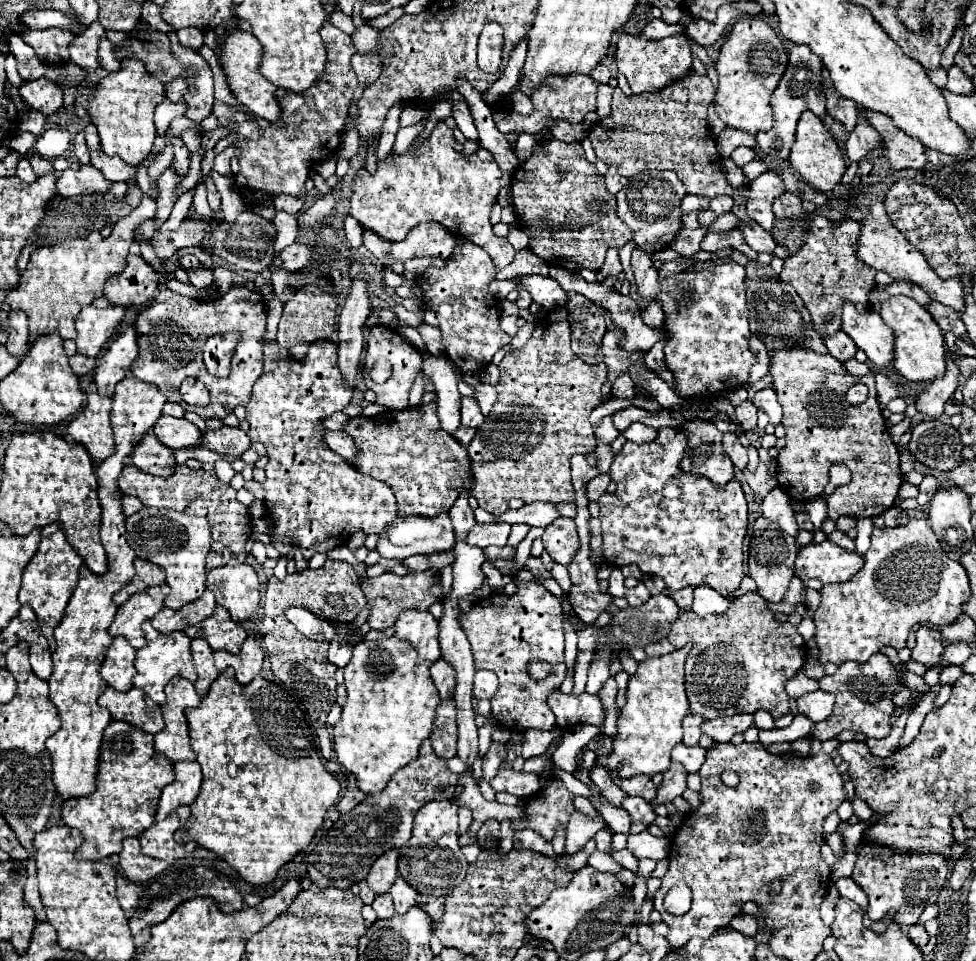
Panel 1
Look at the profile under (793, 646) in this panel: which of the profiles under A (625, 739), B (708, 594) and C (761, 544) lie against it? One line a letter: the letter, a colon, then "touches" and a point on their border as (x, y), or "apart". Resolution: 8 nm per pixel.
A: touches (685, 690)
B: touches (711, 614)
C: touches (762, 596)

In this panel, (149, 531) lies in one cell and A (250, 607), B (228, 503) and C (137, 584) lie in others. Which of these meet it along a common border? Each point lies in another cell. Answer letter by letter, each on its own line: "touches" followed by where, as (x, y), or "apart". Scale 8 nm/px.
A: touches (206, 579)
B: touches (191, 515)
C: touches (156, 564)

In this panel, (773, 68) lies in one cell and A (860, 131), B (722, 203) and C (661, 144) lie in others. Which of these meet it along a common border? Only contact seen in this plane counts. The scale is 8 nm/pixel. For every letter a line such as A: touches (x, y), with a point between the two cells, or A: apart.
A: apart
B: apart
C: touches (713, 98)

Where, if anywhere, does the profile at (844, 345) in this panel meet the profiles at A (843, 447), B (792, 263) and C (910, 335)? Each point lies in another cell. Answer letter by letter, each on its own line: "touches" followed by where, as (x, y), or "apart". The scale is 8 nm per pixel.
A: touches (835, 359)
B: touches (832, 335)
C: apart

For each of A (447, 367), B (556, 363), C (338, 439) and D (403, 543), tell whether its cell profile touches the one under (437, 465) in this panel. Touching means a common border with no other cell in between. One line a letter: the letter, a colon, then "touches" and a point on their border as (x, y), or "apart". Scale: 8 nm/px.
A: touches (439, 420)
B: touches (471, 468)
C: touches (354, 444)
D: touches (422, 516)

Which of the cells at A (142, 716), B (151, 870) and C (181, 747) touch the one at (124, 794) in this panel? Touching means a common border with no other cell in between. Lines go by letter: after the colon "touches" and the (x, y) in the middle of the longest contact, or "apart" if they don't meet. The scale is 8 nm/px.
A: touches (134, 726)
B: touches (125, 838)
C: touches (160, 753)

